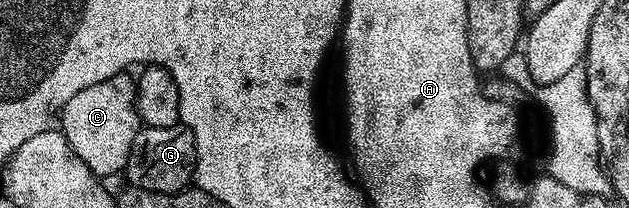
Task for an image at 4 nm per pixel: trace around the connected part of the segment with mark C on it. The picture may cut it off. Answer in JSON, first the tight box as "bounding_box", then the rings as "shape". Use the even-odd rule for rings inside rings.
{"bounding_box":[59,72,143,178],"shape":[[[127,72],[119,73],[105,82],[73,94],[59,115],[59,130],[70,148],[100,178],[108,178],[126,169],[133,140],[143,127],[136,110],[137,82],[130,76]]]}

